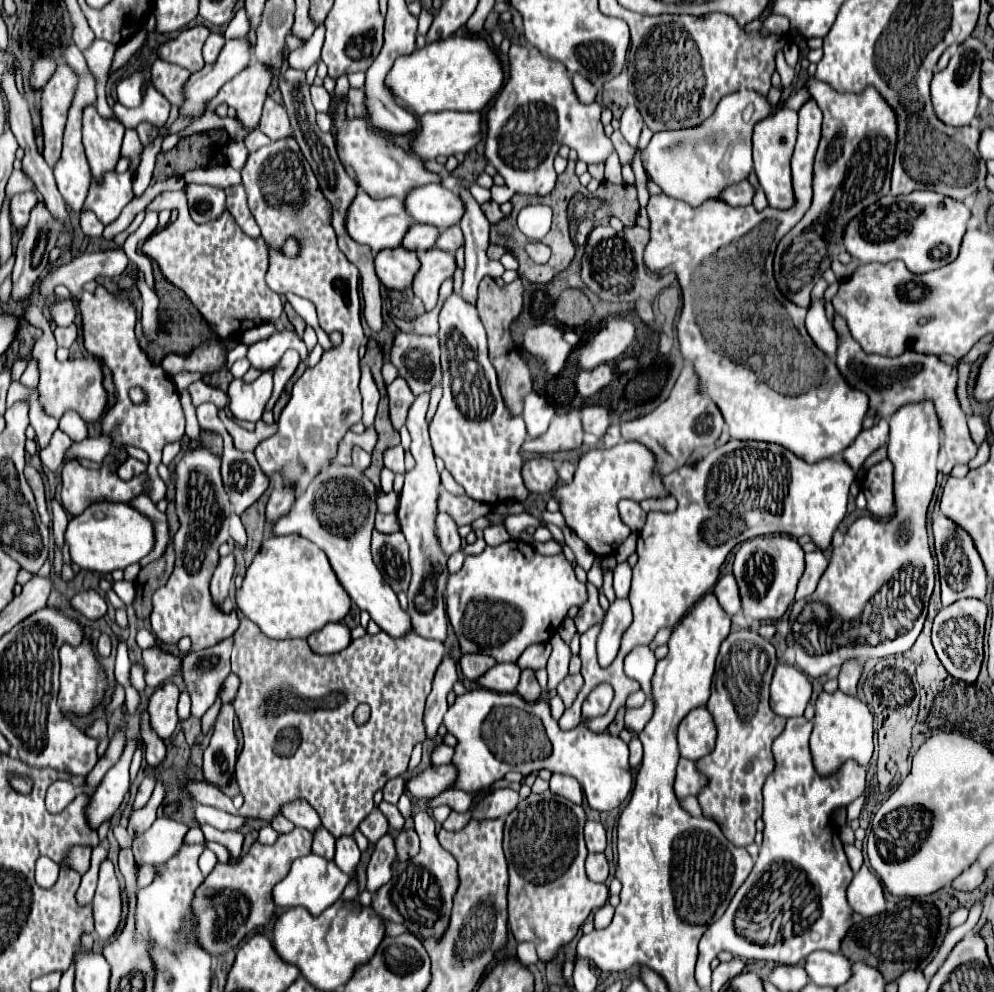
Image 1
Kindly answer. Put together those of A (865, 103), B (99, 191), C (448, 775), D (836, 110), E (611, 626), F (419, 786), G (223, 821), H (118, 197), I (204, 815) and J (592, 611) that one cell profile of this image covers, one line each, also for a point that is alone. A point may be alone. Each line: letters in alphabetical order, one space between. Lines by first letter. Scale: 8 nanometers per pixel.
A D
B H
C F
E
G I
J

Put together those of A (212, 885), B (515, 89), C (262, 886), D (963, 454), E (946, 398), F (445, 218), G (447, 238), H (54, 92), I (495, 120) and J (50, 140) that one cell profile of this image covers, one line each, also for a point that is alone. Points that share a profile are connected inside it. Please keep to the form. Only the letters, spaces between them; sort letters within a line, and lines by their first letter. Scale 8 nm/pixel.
A C
B I
D E
F
G
H J

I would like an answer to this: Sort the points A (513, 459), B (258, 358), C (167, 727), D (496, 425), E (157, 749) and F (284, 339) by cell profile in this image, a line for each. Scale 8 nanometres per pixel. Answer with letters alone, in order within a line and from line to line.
A D
B F
C
E

